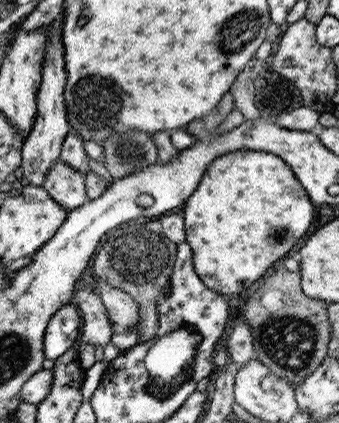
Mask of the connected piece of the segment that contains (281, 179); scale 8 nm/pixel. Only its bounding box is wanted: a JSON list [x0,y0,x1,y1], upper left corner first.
[181,149,314,295]

